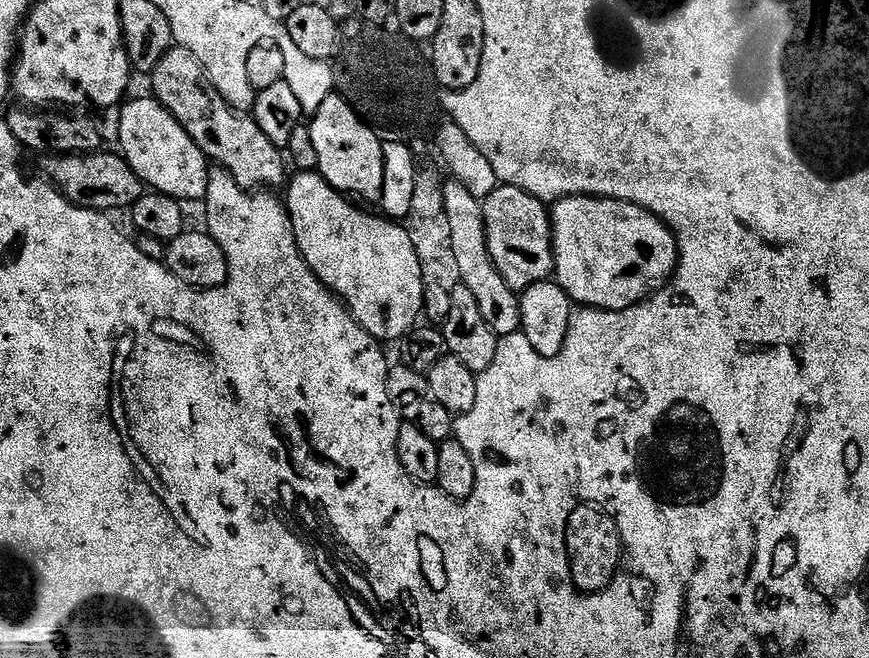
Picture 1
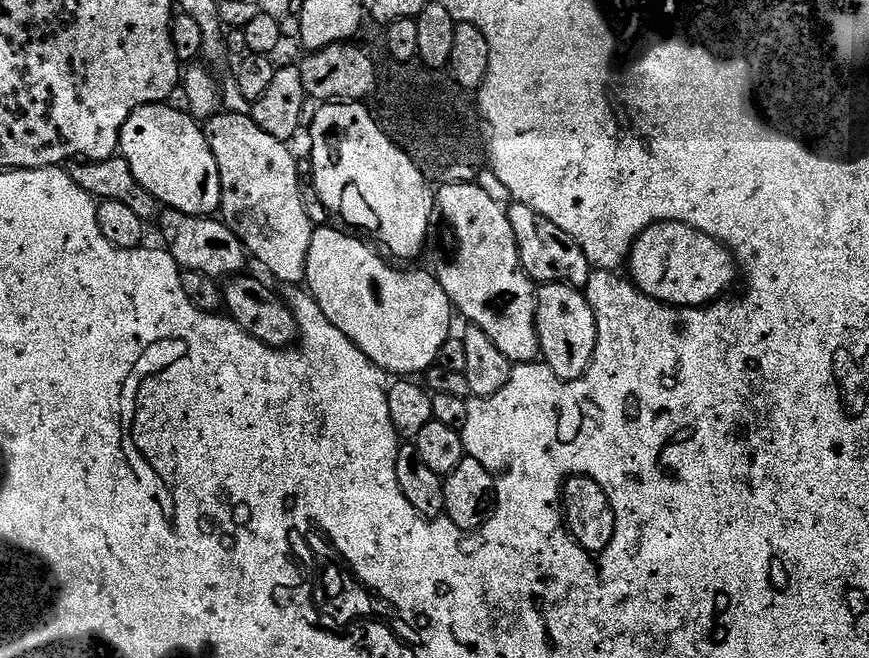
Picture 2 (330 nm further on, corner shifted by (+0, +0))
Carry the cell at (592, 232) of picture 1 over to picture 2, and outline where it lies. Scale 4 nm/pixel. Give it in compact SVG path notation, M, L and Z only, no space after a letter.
M665 220L663 224L652 224L634 242L632 252L626 261L630 279L641 292L650 298L660 300L664 304L674 304L678 308L702 308L723 297L724 292L738 280L738 265L731 252L720 241L712 236L702 234L698 229L673 220Z

